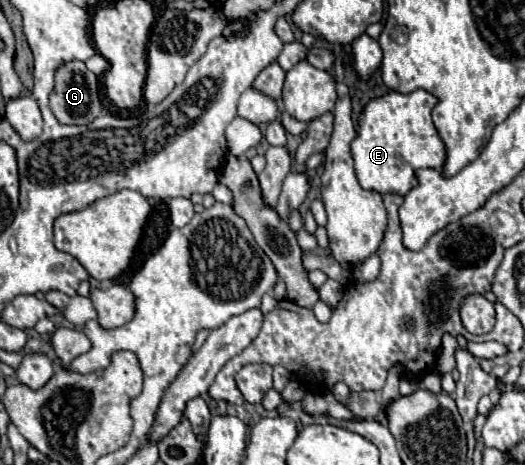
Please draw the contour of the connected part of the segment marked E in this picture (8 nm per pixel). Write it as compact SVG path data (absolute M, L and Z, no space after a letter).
M390 91L382 97L372 99L360 111L356 137L352 141L352 157L358 181L364 189L378 191L380 195L406 195L416 185L416 169L442 167L446 151L430 117L434 105L436 97L426 91L414 91L408 95Z

